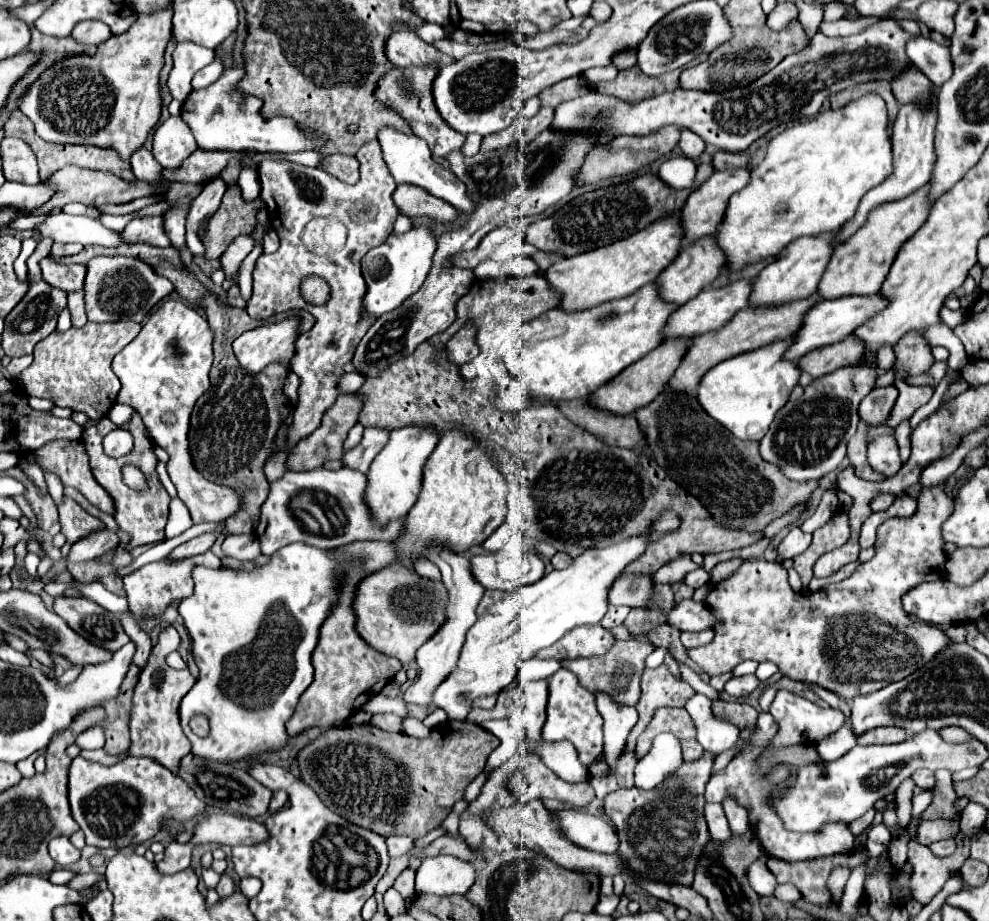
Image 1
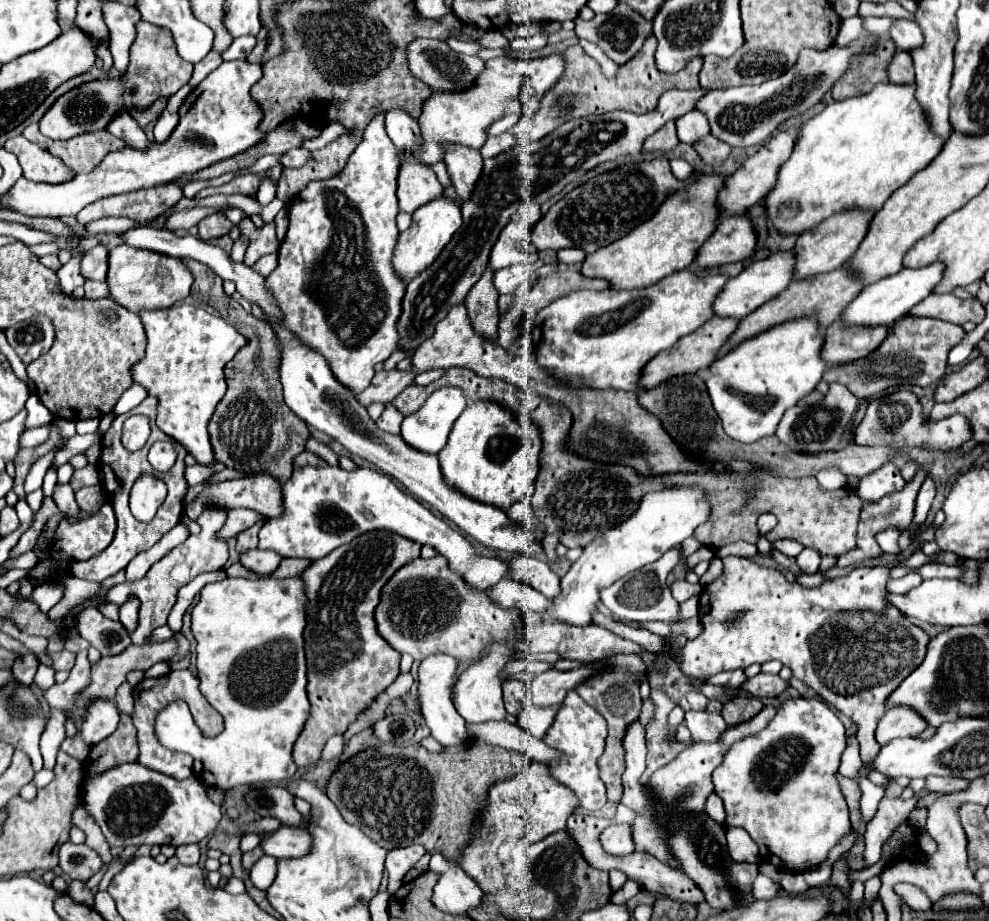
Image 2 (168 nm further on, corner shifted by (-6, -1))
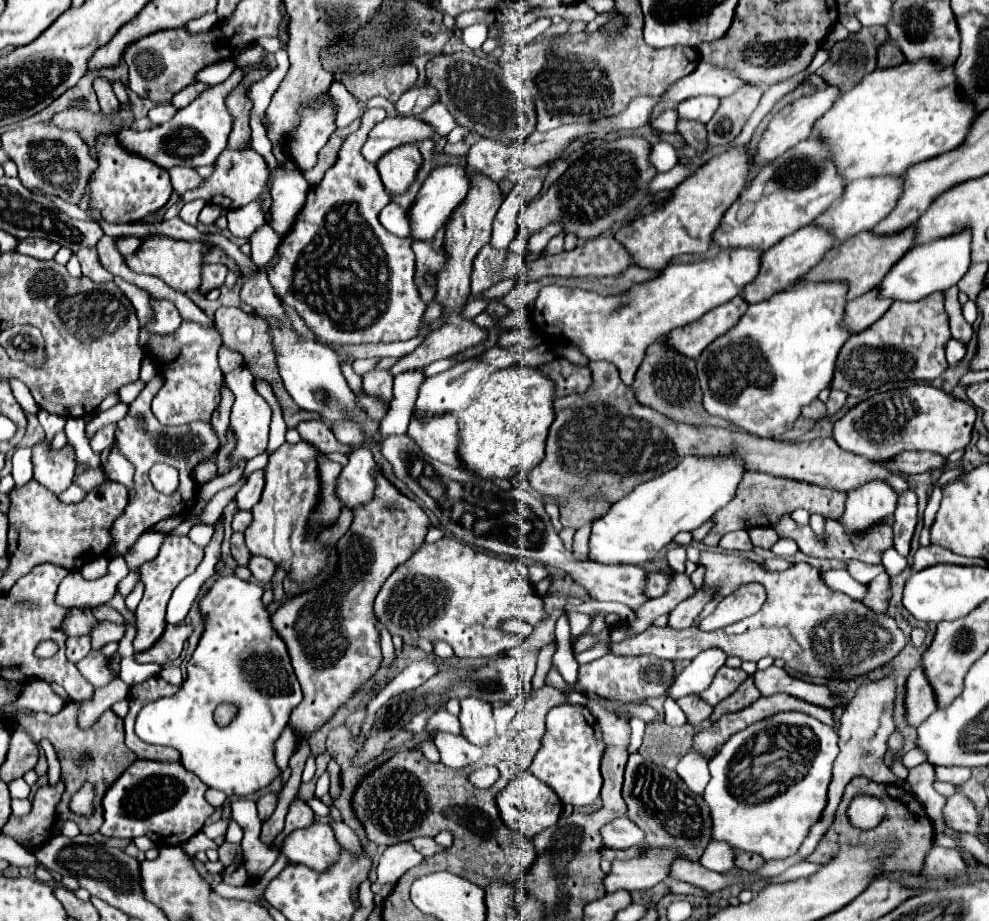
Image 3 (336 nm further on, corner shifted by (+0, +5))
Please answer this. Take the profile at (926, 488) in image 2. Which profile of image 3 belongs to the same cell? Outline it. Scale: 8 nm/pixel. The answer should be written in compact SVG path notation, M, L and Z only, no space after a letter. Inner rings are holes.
M906 491L904 495L898 497L898 509L894 515L894 547L900 551L902 557L908 555L910 551L910 541L916 529L916 495L914 491Z

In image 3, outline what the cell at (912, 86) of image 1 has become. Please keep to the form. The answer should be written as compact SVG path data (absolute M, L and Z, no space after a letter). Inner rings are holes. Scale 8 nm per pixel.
M890 41L882 43L878 53L876 53L876 59L878 59L878 65L880 67L896 67L904 61L904 55L900 53L900 49L896 45L892 45Z

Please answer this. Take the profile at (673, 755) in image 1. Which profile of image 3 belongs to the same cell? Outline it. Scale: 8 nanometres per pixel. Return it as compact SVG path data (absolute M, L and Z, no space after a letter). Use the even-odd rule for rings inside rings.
M706 649L706 651L702 651L676 677L676 685L672 685L672 693L668 693L668 695L672 699L678 699L678 697L690 695L694 691L704 691L712 683L716 671L724 665L724 661L726 661L726 655L720 649Z

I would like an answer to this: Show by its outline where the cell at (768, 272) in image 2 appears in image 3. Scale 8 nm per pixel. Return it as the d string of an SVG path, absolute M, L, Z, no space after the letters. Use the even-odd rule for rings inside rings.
M806 225L800 231L796 231L794 235L784 237L772 249L764 251L764 265L762 265L756 281L752 285L748 285L748 289L744 289L742 297L748 303L756 303L756 301L764 301L764 299L772 297L772 293L788 289L794 281L804 277L808 273L808 269L812 269L832 245L834 245L834 235L820 225Z

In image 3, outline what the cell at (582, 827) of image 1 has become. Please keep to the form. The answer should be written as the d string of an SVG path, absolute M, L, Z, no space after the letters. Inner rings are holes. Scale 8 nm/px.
M618 817L616 821L610 821L608 825L604 825L602 839L606 847L630 849L644 841L644 831L636 823L632 823L628 817Z

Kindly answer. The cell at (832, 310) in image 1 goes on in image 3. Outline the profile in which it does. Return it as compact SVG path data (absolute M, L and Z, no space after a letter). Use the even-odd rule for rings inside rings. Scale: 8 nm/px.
M964 229L962 233L948 235L934 239L930 243L922 243L912 247L884 277L884 281L878 285L882 289L884 297L900 299L900 301L918 301L934 291L946 291L952 285L956 285L970 267L970 253L972 253L972 233L970 229Z

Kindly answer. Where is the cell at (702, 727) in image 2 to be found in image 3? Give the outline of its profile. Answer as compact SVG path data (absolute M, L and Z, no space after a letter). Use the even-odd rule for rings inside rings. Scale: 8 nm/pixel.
M670 697L664 701L664 723L672 725L672 727L682 727L686 723L686 717L684 717L682 709Z

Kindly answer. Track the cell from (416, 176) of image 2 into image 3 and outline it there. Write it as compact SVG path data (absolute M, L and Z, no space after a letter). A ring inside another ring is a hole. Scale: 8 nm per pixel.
M414 143L394 147L376 161L376 169L386 191L398 195L410 187L420 165L422 165L422 155Z

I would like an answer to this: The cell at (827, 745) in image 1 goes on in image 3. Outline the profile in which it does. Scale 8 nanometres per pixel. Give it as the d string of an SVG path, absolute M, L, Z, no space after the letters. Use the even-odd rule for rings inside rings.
M914 748L910 750L902 758L902 763L908 770L910 770L912 767L915 767L925 761L926 761L925 753L921 749L918 749L918 748Z

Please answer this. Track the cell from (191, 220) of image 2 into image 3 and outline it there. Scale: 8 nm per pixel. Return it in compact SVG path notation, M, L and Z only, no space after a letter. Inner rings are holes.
M226 149L214 163L214 171L210 177L206 177L198 187L186 191L182 195L182 201L192 201L196 197L204 197L204 201L212 201L214 205L220 205L224 209L238 209L252 201L262 201L262 211L268 213L270 207L270 195L268 195L268 165L262 155L258 155L254 149L246 151L232 151Z

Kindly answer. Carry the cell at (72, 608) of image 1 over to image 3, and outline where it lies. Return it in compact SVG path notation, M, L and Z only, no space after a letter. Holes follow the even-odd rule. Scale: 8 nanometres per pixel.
M110 621L98 623L92 629L92 635L90 635L92 637L92 649L100 649L110 641L120 641L124 637L124 633L126 633L124 625L116 625L116 623L110 623Z

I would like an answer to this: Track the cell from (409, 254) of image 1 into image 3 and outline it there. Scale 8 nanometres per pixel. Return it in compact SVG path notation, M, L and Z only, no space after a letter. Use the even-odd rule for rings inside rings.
M448 163L448 165L436 167L422 183L422 187L416 195L416 201L410 209L412 237L422 239L422 241L432 237L432 233L436 233L436 229L440 229L440 225L444 225L444 221L448 219L448 213L452 213L452 209L456 209L466 199L468 189L470 189L470 181L468 181L468 167L466 165Z

